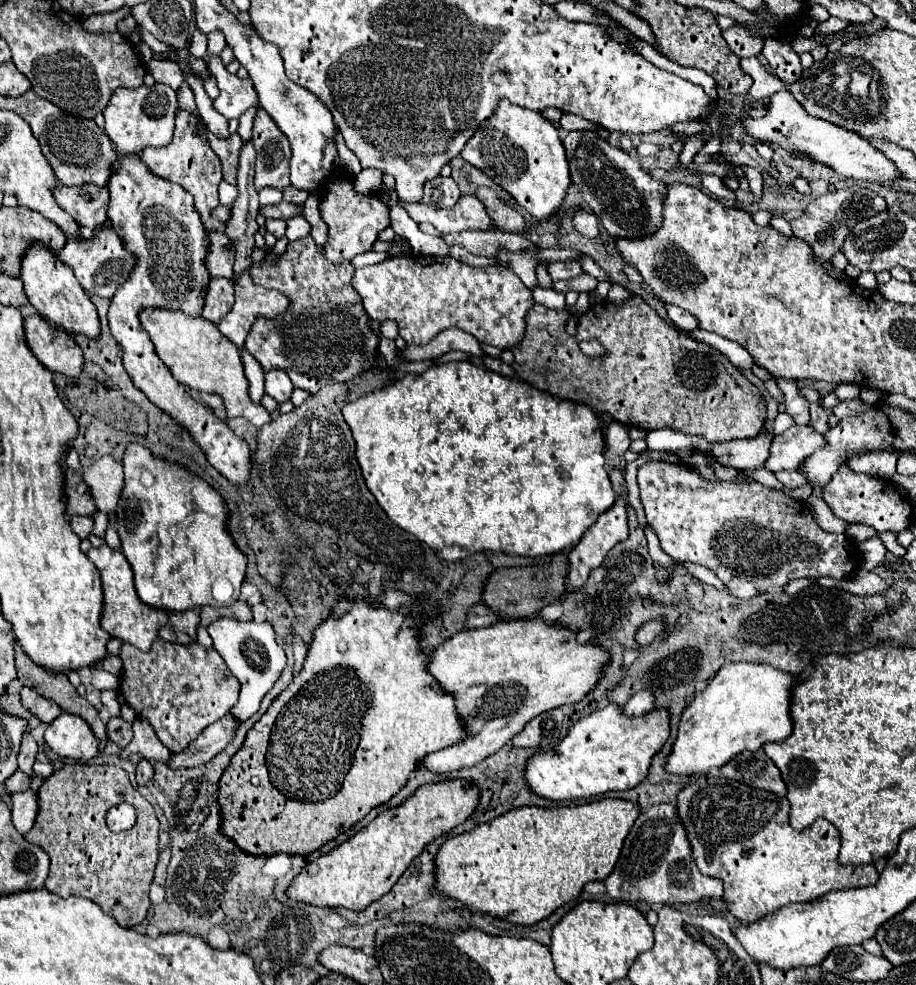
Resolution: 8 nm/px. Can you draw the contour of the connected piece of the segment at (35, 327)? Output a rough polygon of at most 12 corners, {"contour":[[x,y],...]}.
{"contour":[[38,314],[24,318],[32,354],[70,378],[82,372],[80,346]]}

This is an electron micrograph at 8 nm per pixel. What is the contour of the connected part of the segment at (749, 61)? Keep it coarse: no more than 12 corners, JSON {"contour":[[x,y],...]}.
{"contour":[[742,58],[752,76],[748,94],[756,100],[780,92],[786,84],[770,74],[758,58]]}

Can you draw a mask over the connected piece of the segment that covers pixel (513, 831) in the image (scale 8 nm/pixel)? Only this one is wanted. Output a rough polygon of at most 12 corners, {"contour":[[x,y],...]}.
{"contour":[[636,802],[516,808],[450,836],[436,888],[536,924],[610,876]]}

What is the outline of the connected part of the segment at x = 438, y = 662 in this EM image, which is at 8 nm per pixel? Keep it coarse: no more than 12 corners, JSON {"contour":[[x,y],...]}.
{"contour":[[542,616],[460,632],[428,672],[468,720],[446,774],[584,700],[610,654]]}

